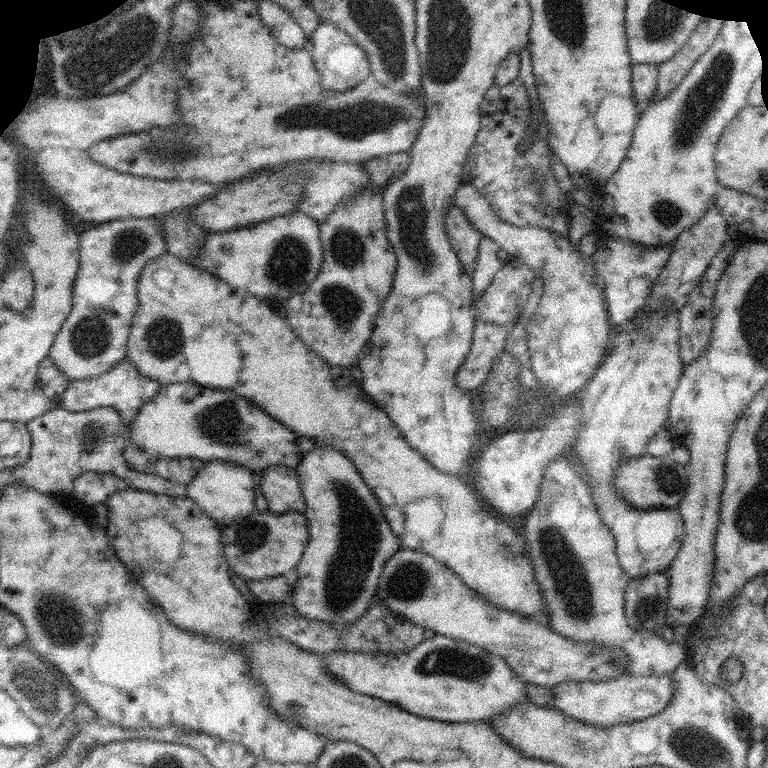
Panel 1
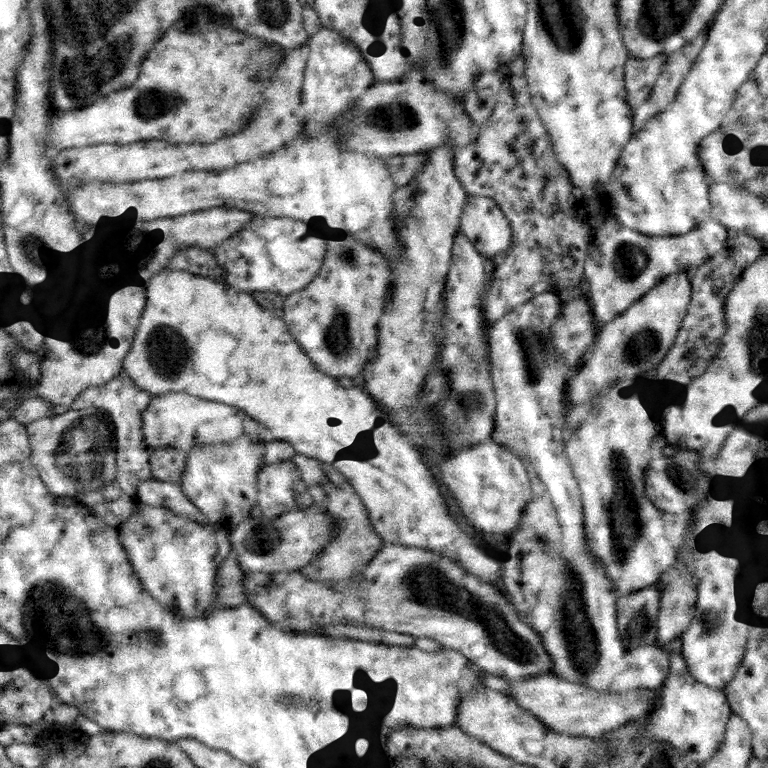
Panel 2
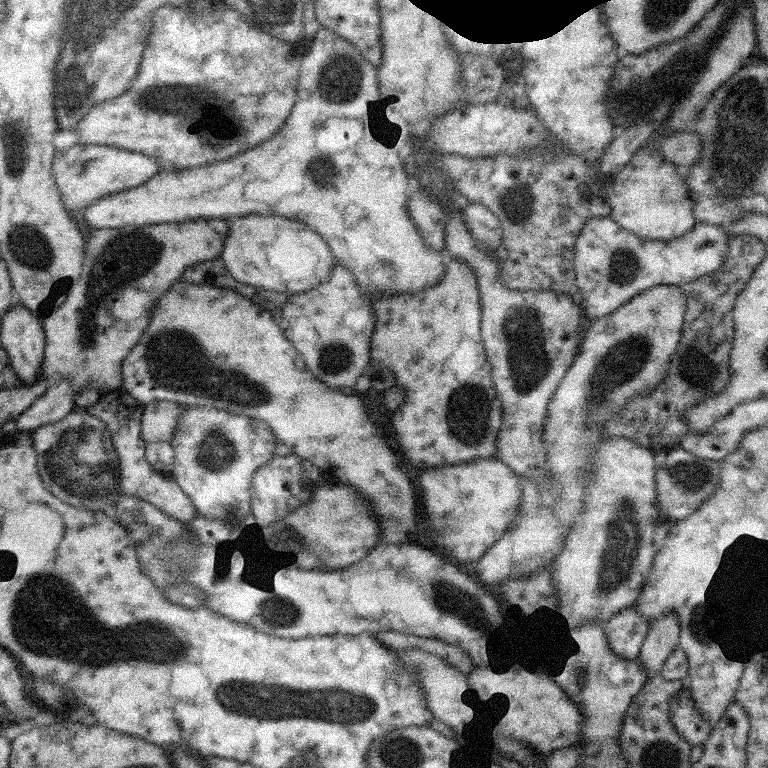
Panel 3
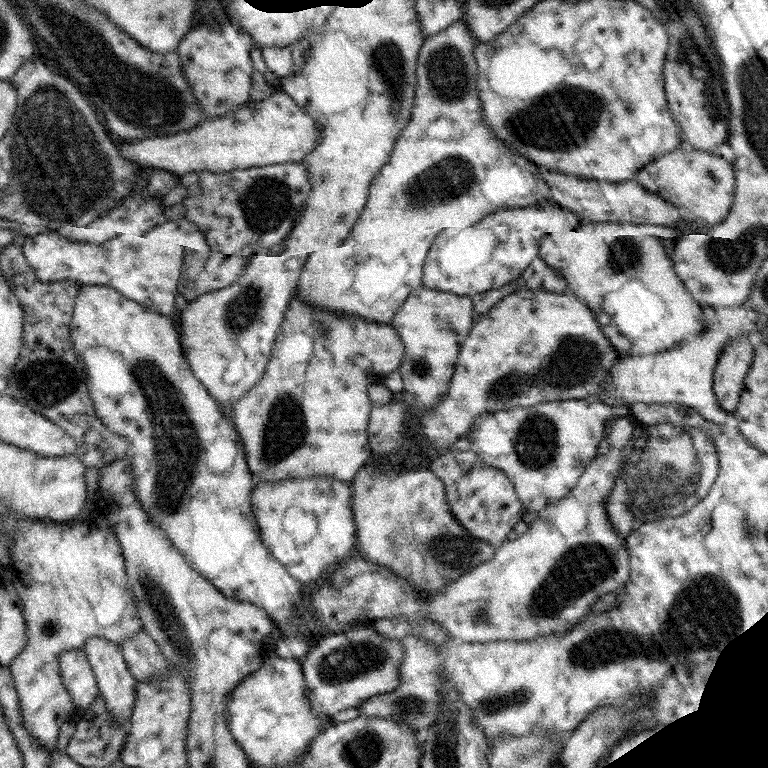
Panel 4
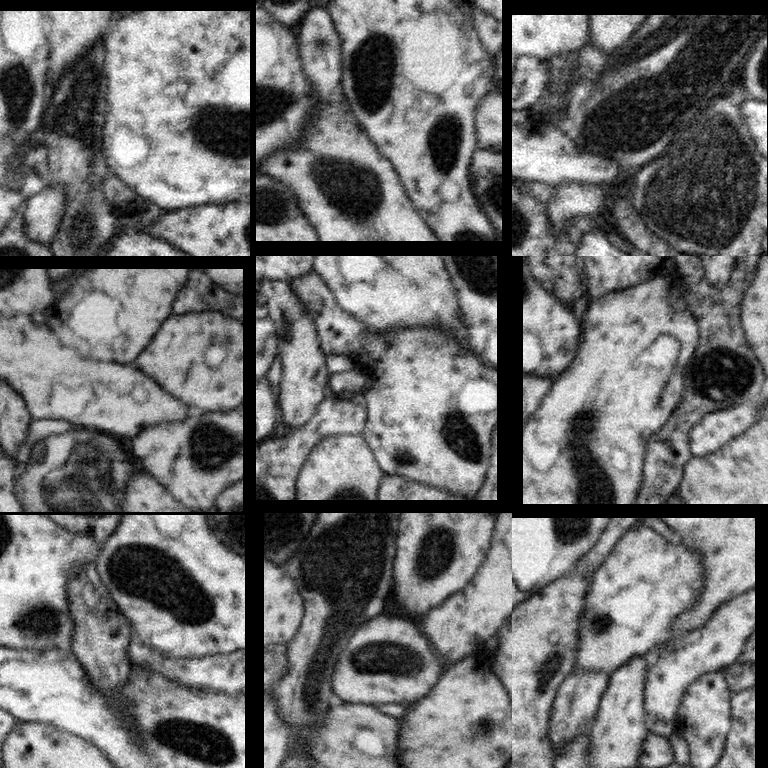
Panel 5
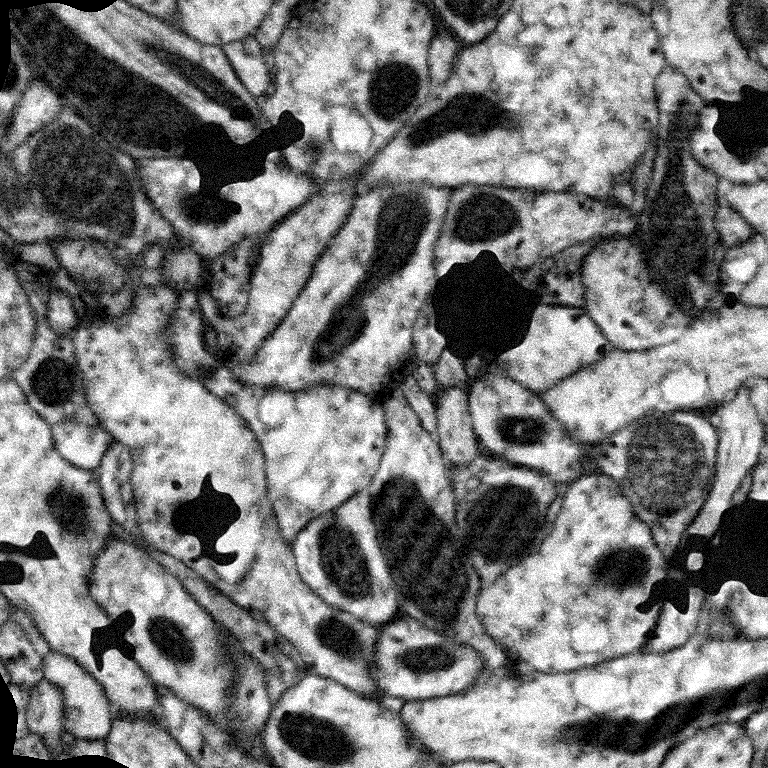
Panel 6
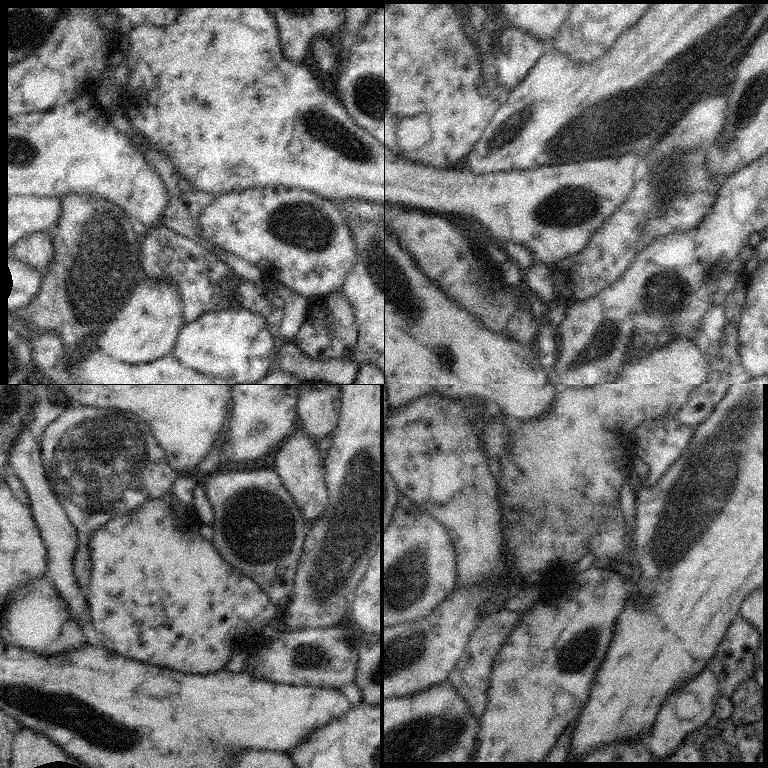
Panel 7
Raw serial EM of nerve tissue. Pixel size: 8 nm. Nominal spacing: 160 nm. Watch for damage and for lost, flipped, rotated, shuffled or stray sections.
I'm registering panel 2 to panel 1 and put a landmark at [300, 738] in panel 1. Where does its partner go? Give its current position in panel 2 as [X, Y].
[300, 738]

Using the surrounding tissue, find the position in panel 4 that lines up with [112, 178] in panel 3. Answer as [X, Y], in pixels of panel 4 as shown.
[668, 178]

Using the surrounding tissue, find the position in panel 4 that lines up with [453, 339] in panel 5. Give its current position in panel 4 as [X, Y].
[286, 352]

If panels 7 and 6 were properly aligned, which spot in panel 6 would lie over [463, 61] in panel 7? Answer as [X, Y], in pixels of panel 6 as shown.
[304, 58]

